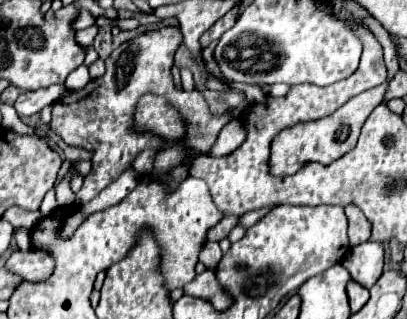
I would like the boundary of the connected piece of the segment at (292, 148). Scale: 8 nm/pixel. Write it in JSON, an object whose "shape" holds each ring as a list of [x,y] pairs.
{"shape":[[[388,83],[378,85],[378,87],[370,89],[370,91],[364,91],[364,93],[356,95],[356,97],[352,97],[348,103],[344,103],[332,115],[326,115],[322,119],[308,121],[308,123],[298,123],[294,127],[284,129],[272,141],[272,155],[270,155],[270,167],[274,169],[272,173],[278,175],[278,177],[282,177],[286,173],[294,173],[304,163],[310,163],[310,161],[318,161],[318,163],[328,165],[334,159],[338,159],[344,153],[348,153],[356,145],[358,135],[360,135],[360,129],[362,129],[364,121],[368,119],[368,115],[372,113],[372,109],[384,101],[386,85]]]}

